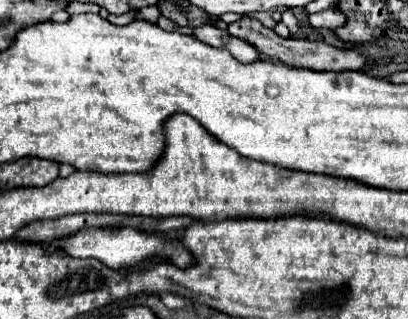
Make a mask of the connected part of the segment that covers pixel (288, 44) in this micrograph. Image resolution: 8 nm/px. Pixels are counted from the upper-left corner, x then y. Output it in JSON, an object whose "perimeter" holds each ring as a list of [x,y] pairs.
{"perimeter":[[[242,16],[240,20],[228,24],[228,32],[232,36],[242,38],[242,40],[250,42],[252,46],[256,46],[264,58],[280,60],[292,68],[308,68],[308,70],[316,70],[316,72],[344,72],[344,70],[360,70],[366,62],[366,58],[356,54],[356,52],[344,52],[344,50],[338,50],[338,48],[324,44],[324,42],[318,42],[318,40],[280,38],[274,30],[266,28],[262,22],[258,22],[256,18],[250,18],[250,16]]]}

